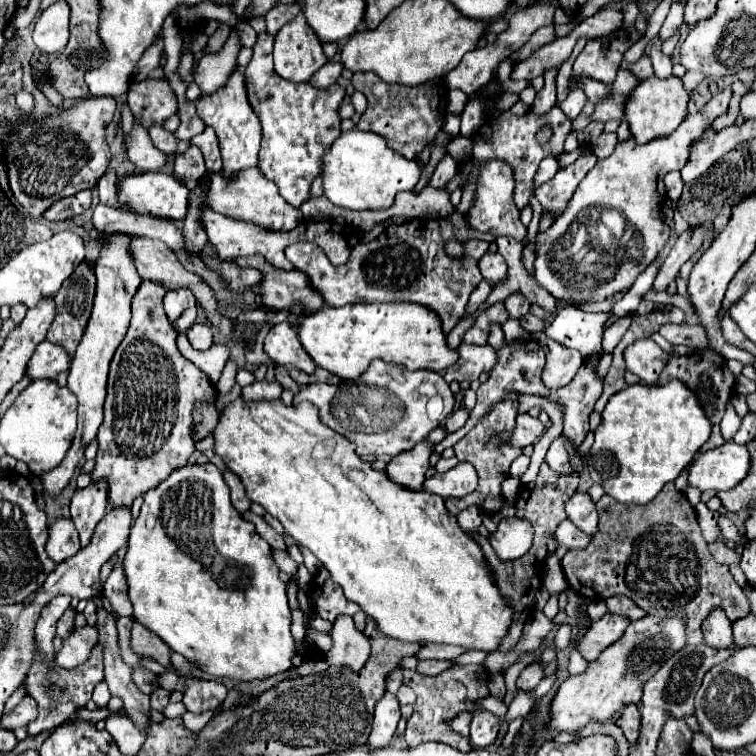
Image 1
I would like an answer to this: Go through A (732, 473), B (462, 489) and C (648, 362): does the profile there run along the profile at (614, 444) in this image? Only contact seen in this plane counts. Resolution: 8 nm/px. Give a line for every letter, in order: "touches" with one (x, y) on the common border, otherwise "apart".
A: touches (693, 460)
B: apart
C: touches (647, 384)

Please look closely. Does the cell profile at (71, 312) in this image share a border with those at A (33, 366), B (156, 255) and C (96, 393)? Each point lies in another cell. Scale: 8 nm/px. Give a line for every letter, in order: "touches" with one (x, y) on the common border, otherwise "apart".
A: touches (60, 346)
B: apart
C: touches (89, 314)

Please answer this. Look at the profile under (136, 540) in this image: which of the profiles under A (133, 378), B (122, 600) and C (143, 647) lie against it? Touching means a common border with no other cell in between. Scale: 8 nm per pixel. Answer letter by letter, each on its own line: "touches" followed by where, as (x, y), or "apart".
A: touches (164, 479)
B: touches (127, 589)
C: touches (154, 634)

